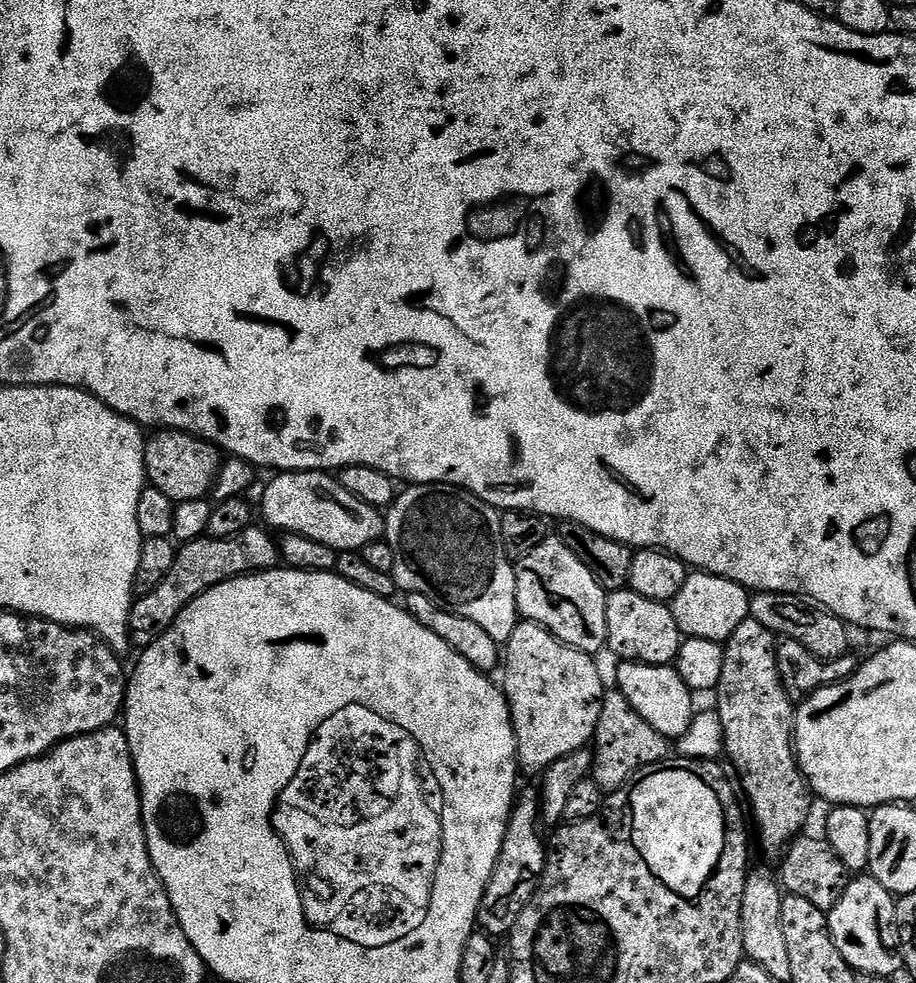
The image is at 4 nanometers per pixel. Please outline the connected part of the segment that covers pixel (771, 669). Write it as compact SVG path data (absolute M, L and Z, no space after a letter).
M751 618L742 621L742 623L734 630L734 634L730 634L730 638L724 644L724 661L722 662L722 678L720 679L720 686L719 688L715 689L714 697L716 696L716 709L714 709L715 715L719 717L721 722L721 730L723 732L723 755L725 757L728 756L728 760L732 763L732 768L736 771L736 776L740 779L740 788L739 791L742 793L744 791L744 796L748 799L748 808L752 811L752 824L756 827L756 832L760 835L760 844L762 847L765 848L768 852L777 852L777 854L783 853L785 849L787 849L788 845L792 843L793 840L796 839L797 835L803 833L805 831L804 823L808 820L808 811L812 808L812 800L814 801L813 793L810 791L808 787L808 782L805 780L804 776L800 772L800 766L796 762L796 754L794 751L794 704L791 704L789 693L785 692L783 684L780 683L780 671L776 668L776 653L774 651L774 636L773 633L769 632L768 629L763 628L757 620L753 620Z

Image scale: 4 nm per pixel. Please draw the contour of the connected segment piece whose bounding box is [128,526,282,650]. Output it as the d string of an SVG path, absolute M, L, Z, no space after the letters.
M253 526L234 534L230 538L201 538L199 540L190 540L179 545L176 553L174 566L165 574L163 580L155 581L152 588L145 596L137 595L132 602L132 613L128 619L128 638L133 645L137 644L137 649L143 650L149 648L158 637L164 635L164 631L176 621L177 614L187 606L196 596L201 596L203 592L221 584L227 580L234 580L237 576L247 576L253 572L266 572L269 568L277 567L281 563L280 545L274 539L271 531L263 532L259 526Z

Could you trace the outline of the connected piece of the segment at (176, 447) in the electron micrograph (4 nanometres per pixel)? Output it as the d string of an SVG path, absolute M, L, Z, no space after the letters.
M160 430L144 445L144 470L149 485L174 502L202 500L209 495L216 472L222 463L221 449L199 436L175 430Z

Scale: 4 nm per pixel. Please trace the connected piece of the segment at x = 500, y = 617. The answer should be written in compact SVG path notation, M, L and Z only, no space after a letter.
M408 486L397 495L386 512L386 539L394 550L394 566L391 570L391 577L396 581L396 587L401 593L417 592L423 596L430 597L433 602L439 602L445 609L456 612L460 616L470 618L494 638L498 645L508 643L510 634L514 634L518 623L518 613L516 610L516 570L513 561L509 560L500 545L500 516L493 509L489 508L484 500L473 496L471 492L465 492L455 486Z

